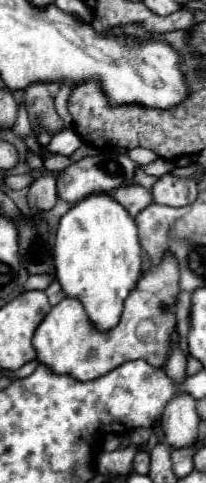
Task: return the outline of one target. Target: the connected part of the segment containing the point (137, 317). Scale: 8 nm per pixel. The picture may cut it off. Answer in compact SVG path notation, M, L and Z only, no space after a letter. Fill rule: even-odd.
M164 255L162 263L140 277L138 285L130 291L120 323L108 331L100 333L88 321L88 315L78 299L64 297L38 325L32 345L36 349L36 359L46 365L56 375L72 375L78 381L94 381L114 367L132 361L144 359L150 365L162 367L168 357L170 333L176 325L174 303L178 295L178 263L172 255ZM168 305L168 309L162 309Z

